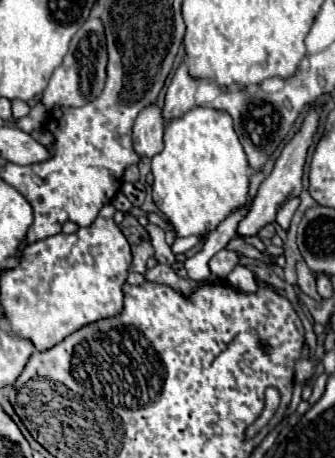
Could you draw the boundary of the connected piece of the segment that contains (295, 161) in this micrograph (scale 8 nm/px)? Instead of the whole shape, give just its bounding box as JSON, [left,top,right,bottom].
[239,110,319,238]

